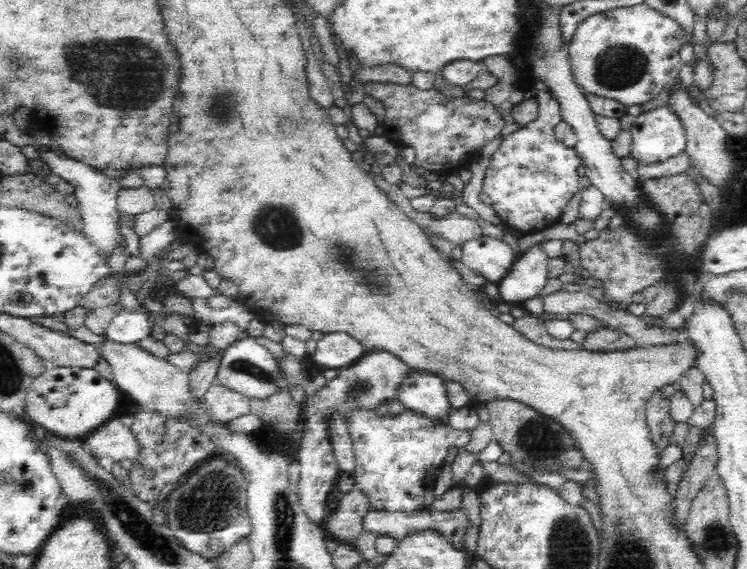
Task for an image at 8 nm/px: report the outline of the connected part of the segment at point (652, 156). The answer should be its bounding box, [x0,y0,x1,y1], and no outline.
[630,104,685,164]

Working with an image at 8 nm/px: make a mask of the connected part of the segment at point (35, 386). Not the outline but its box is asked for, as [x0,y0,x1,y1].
[23,366,121,440]

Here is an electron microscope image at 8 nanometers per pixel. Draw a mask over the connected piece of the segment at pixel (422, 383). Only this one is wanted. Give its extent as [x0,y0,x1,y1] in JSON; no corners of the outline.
[395,371,452,421]

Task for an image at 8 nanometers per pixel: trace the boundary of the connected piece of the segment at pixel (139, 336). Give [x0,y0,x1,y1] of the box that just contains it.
[105,305,150,344]

